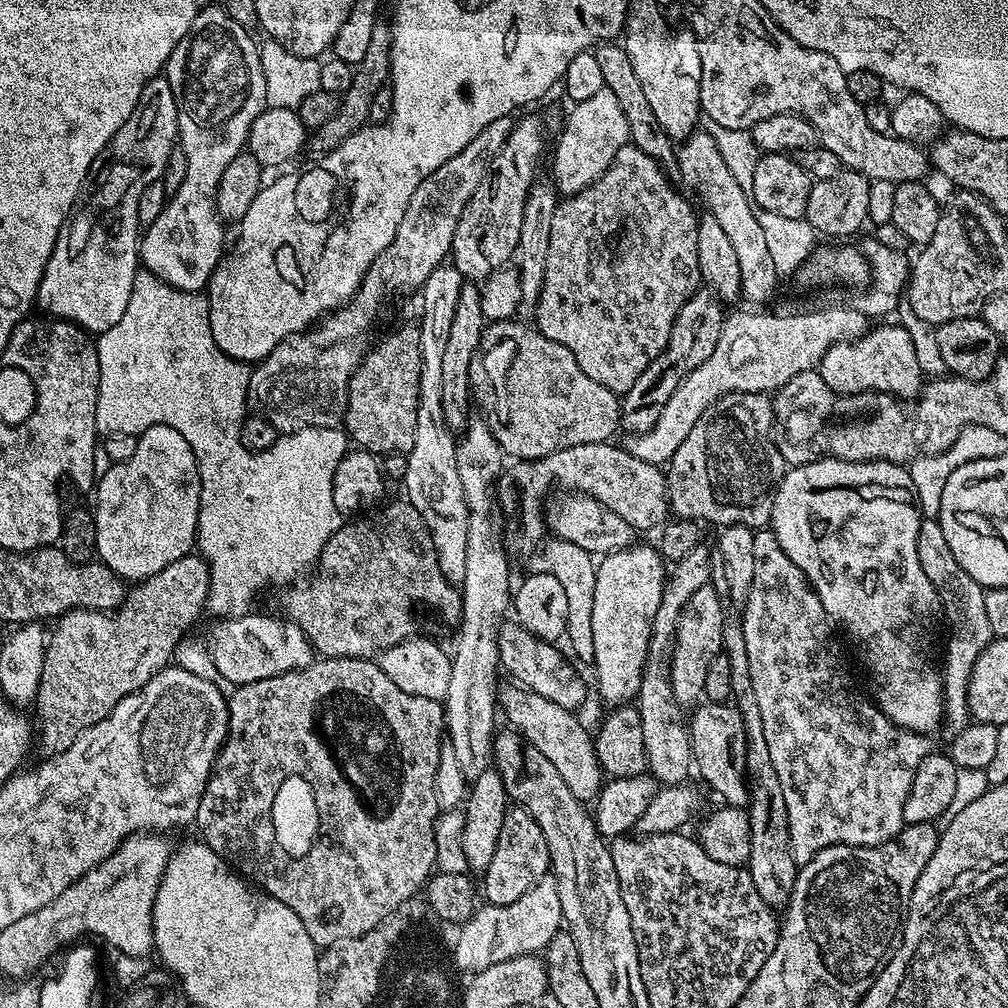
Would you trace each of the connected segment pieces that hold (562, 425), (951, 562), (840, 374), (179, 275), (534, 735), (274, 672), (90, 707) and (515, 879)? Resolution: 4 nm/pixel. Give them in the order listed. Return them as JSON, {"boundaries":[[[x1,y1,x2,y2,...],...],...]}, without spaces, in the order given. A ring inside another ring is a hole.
{"boundaries":[[[519,319,497,320,484,330,485,349,492,348,485,358,485,368,474,362,468,371,470,392,480,399,489,428,504,454,517,456,520,462,541,460,543,456,566,450,570,446,602,444,613,439,622,424,622,400,602,382,594,382,578,364,578,358,558,342,546,338,535,327,528,328],[503,340,516,343,516,353,508,364,504,393,500,396,500,379,504,356,496,347]],[[924,518,920,522,920,537,918,538,918,558,922,566,930,574,940,572,938,587,942,601,942,610,946,616,955,620,956,625,952,628,952,637,948,640,948,665,943,665,944,677,944,718,943,727,948,727,948,736,954,737,970,723,968,711,968,687,970,676,974,670,974,664,986,646,992,643,994,633,990,626,990,618,986,618,986,602,984,594,986,589,962,566,958,566,958,558,950,550,950,542,946,542,946,534,942,534,942,526,939,519]],[[899,323,873,327,865,336,835,344,826,352,818,365,820,376,830,390,841,394,853,392,889,392,905,402,911,401,922,391,922,373,918,357,914,354,914,342]],[[209,3,196,15,182,42,174,46,166,65,166,84,172,89,178,110,176,135,179,151,184,151,184,177,176,193,167,197,162,214,158,214,158,218,154,218,154,222,143,229,138,245,138,260,143,271,152,272,162,282,183,292,207,289,209,278,225,255,225,225,218,219,216,191,226,166,230,166,230,162,234,162,234,158,245,151,248,131,254,118,258,118,268,104,260,50,257,41,252,41,252,35,249,29,238,26,238,22,234,22,234,18,230,18,230,14,226,14,219,3]],[[501,687,498,692,498,704,502,712,508,715,507,723,528,743,546,754,546,759,558,770,558,774,562,774,566,786,570,786,574,798,585,802,595,801,602,787,602,769,600,760,596,757,593,733,584,729,583,722,576,717,577,713,573,709,558,706,558,702,550,702,542,698,542,694,531,692,529,688,511,687]],[[247,612,238,617,221,617,212,622,214,624,206,638,219,679,224,678,234,686,247,688,254,681,302,670,312,664,313,646,307,634,298,625,280,616,274,618,254,613]],[[189,554,178,558,178,562,170,562,170,566,166,566,166,570,160,570,158,574,152,575,148,579,137,581,126,593,125,600,121,607,115,609,113,613,104,612,102,610,88,610,82,608,75,608,69,612,64,613,57,621,58,628,56,632,49,637,46,645,46,651,43,658,43,672,41,682,37,690,37,696,34,701,34,709,36,708,36,718,34,716,34,732,38,737,38,748,44,754,53,754,55,752,62,752,66,750,78,734,82,734,87,727,94,726,97,722,101,722,110,712,112,708,120,702,122,698,134,691,138,691,146,682,158,672,171,665,175,657,176,647,192,624,205,613,207,609,208,595,210,594,210,570,208,569,208,562,203,556,199,554]],[[519,806,509,807,508,813,504,815,502,822,502,834,498,834,498,846,494,850,494,858,490,858,490,866,482,873,484,888,482,884,482,896,488,904,509,904,518,902,526,890,535,889,537,883,550,872,550,861,548,859,548,847,546,838,542,838,542,830,536,820,530,818,530,814]]]}

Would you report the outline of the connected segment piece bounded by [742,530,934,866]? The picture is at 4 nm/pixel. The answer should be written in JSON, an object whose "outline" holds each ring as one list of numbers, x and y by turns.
{"outline":[[760,530,754,538,754,582,750,588,748,599,743,601,744,637,746,652,750,658,750,682,754,682,754,694,758,698,758,707,762,713,762,727,766,729,766,747,770,749,770,762,774,762,774,771,778,773,778,782,782,782,782,798,786,798,786,814,790,830,790,850,794,854,797,866,803,866,812,860,816,853,828,848,831,844,849,844,855,848,873,848,894,839,905,828,904,807,906,794,910,794,910,786,914,782,914,774,918,774,918,766,927,756,931,756,934,745,927,735,918,732,907,732,899,728,895,722,888,720,886,714,876,707,871,699,859,696,850,685,840,685,840,648,832,637,833,621,829,620,818,594,812,589,812,583,806,574,790,562,790,558,782,550,778,538,771,530]]}

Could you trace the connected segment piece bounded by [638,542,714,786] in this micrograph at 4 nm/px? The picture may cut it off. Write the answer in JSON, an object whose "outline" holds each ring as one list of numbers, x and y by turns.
{"outline":[[701,542,686,558,675,561,671,565,670,575,665,579,662,598,658,605,658,612,654,616,653,628,650,630,649,648,646,654,644,673,642,674,641,688,638,695,638,707,642,718,642,732,646,738,646,758,648,759,648,772,655,776,661,785,683,784,689,779,688,771,692,768,692,752,694,756,694,740,689,729,680,721,682,706,676,700,676,695,672,689,672,659,676,649,676,631,680,619,684,616,684,607,706,586,712,579,713,553,708,553,707,543]]}

